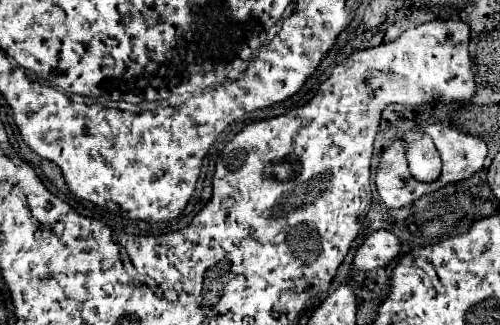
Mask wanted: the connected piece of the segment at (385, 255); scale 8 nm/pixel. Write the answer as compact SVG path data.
M378 230L366 238L354 258L354 268L370 270L385 267L400 254L402 240L388 230Z

